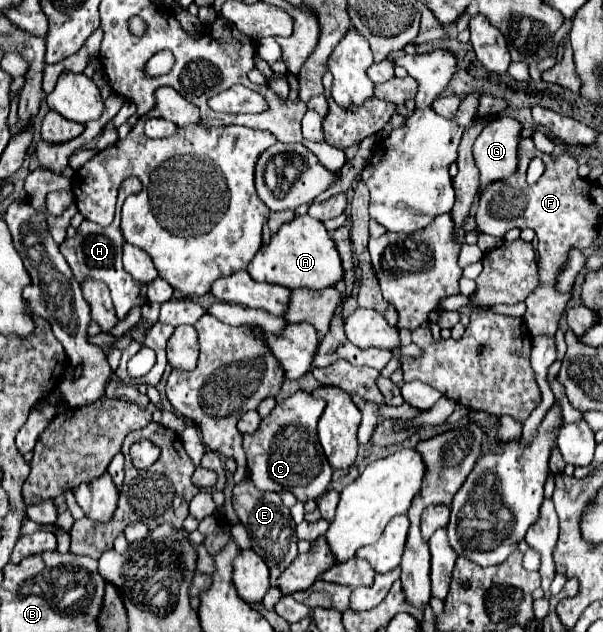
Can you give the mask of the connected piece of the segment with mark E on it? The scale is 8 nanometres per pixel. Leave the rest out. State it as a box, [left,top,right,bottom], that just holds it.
[233,480,297,612]

